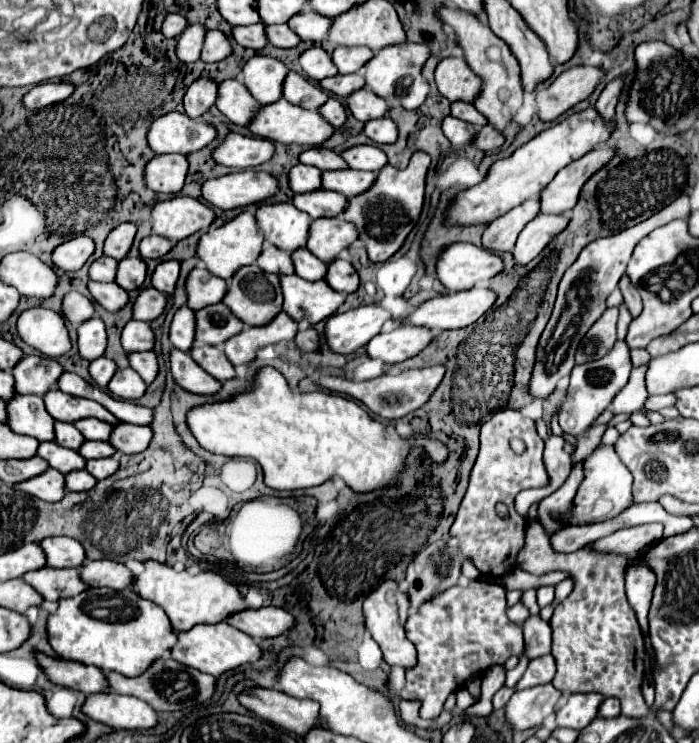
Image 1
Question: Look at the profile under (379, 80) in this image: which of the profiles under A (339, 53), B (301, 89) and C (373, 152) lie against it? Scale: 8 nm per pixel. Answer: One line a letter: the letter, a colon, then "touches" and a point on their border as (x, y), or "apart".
A: touches (367, 61)
B: apart
C: apart

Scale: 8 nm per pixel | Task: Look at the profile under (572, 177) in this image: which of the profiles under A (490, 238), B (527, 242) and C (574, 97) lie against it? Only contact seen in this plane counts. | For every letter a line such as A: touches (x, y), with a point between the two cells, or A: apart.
A: touches (538, 205)
B: touches (553, 214)
C: apart

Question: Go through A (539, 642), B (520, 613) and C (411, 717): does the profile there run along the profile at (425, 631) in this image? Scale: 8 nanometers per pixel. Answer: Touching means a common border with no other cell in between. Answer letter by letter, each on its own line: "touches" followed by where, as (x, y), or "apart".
A: touches (522, 639)
B: touches (511, 620)
C: touches (414, 701)

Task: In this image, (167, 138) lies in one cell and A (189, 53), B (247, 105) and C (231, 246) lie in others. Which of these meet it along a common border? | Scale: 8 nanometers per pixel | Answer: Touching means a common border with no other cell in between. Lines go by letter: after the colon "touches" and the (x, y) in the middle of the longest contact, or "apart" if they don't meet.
A: apart
B: apart
C: apart

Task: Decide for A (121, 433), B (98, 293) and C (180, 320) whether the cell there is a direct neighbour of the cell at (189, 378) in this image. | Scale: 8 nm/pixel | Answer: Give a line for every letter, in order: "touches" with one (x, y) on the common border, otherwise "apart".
A: apart
B: apart
C: touches (180, 349)

